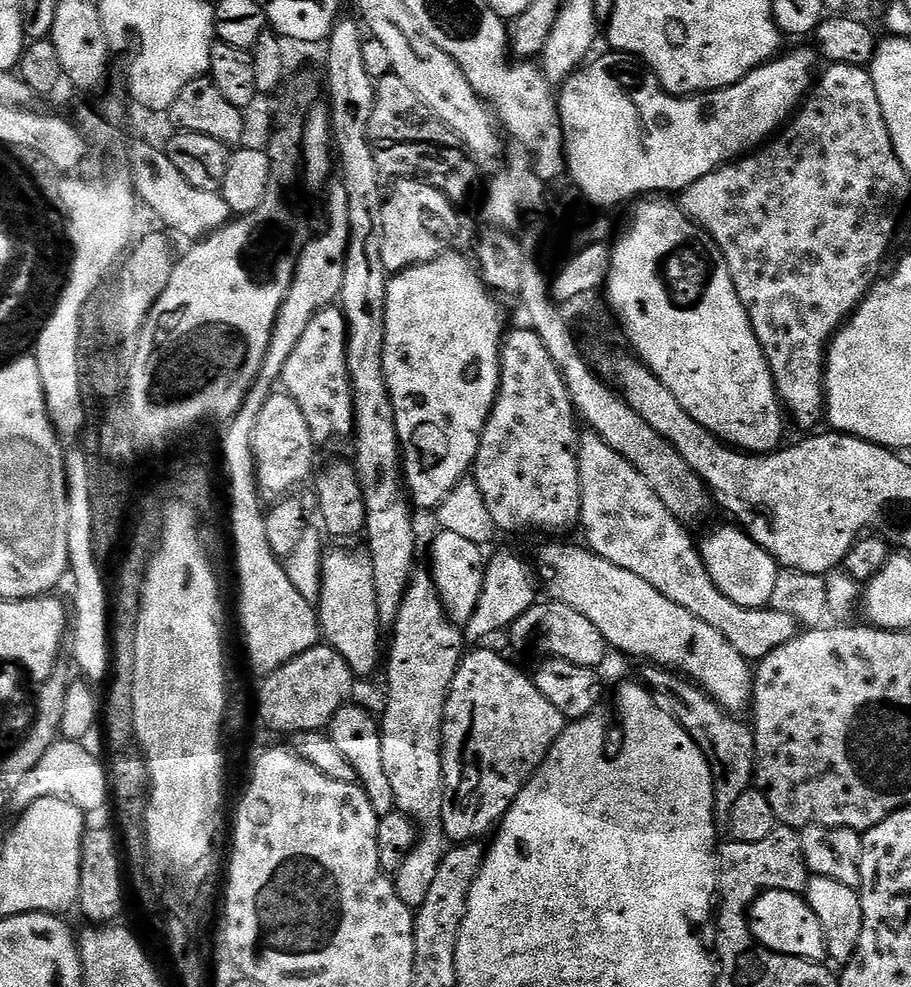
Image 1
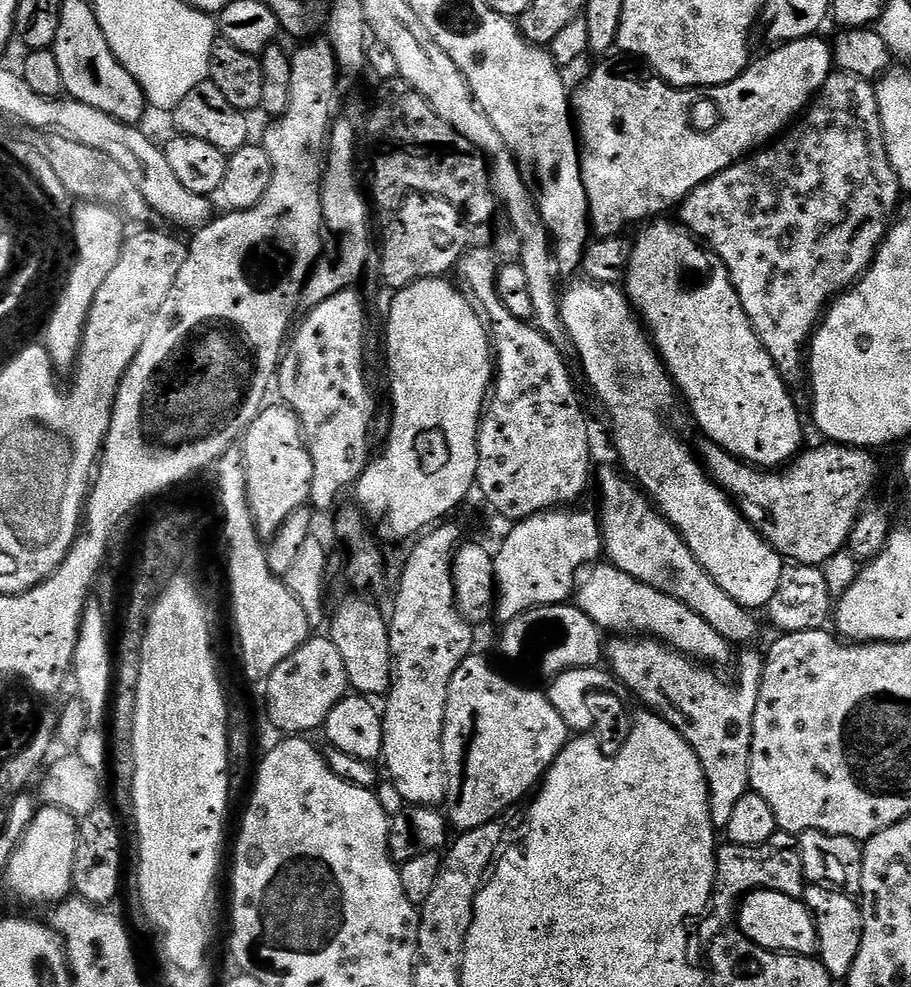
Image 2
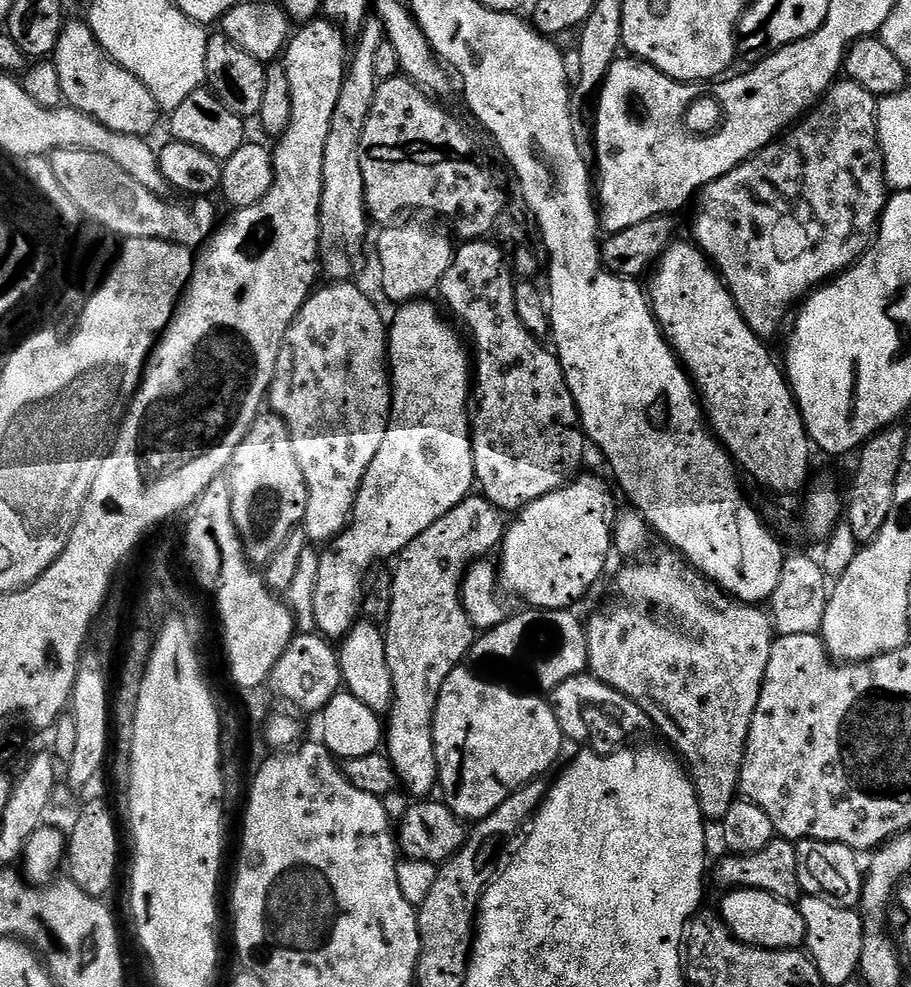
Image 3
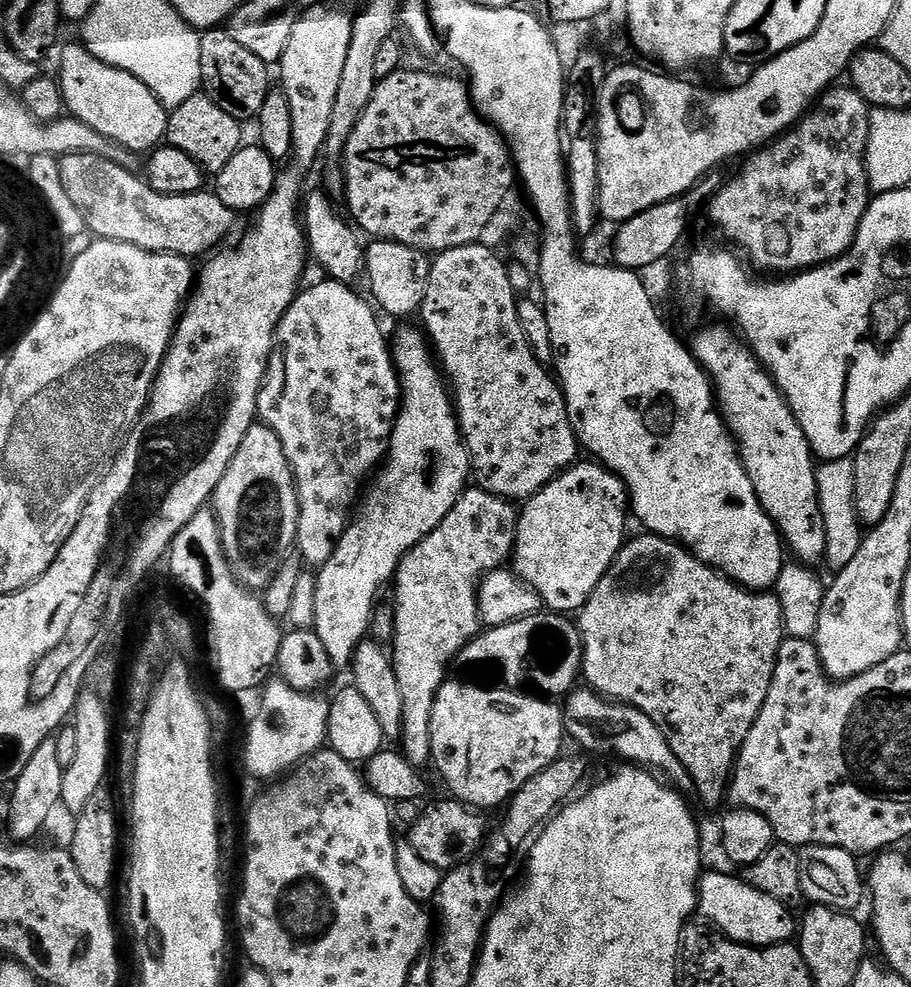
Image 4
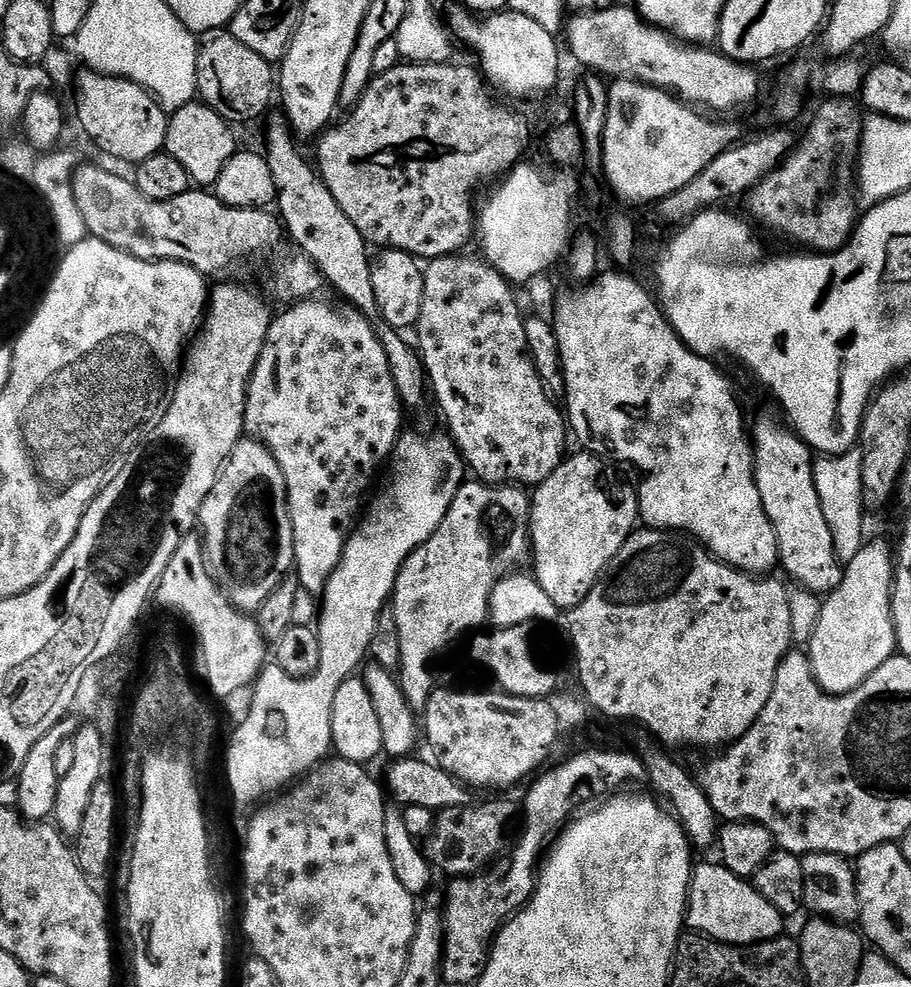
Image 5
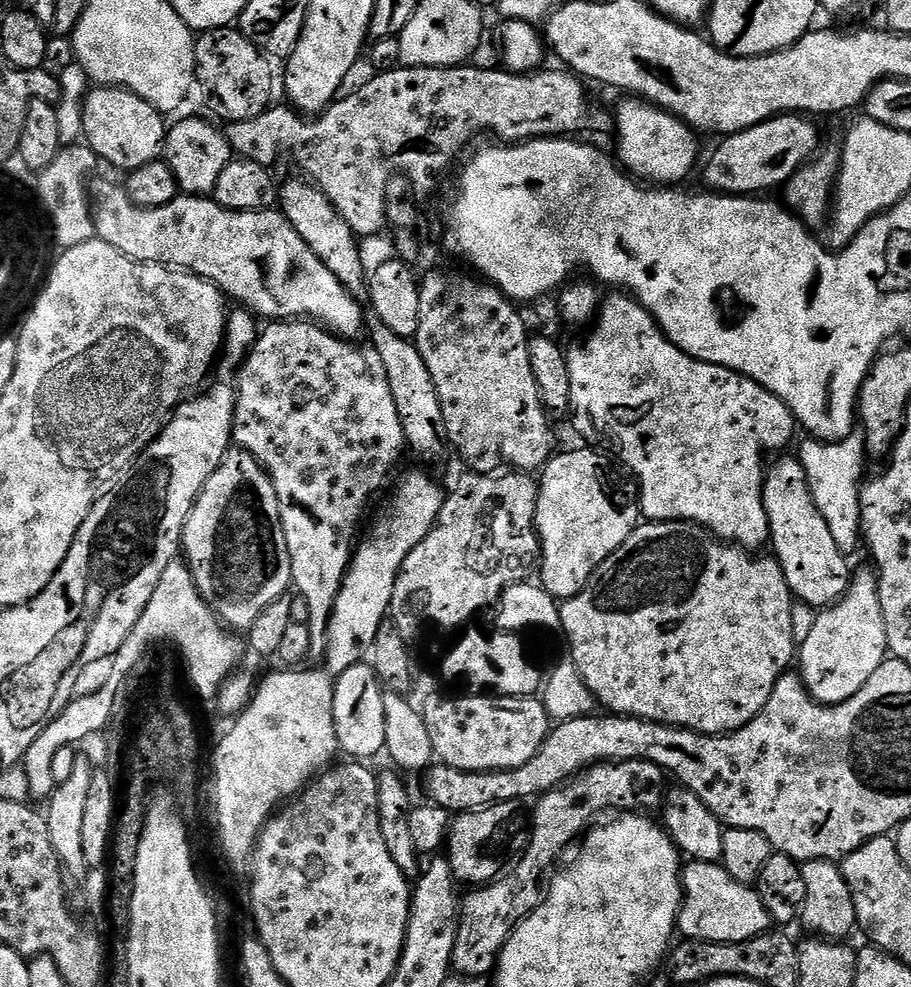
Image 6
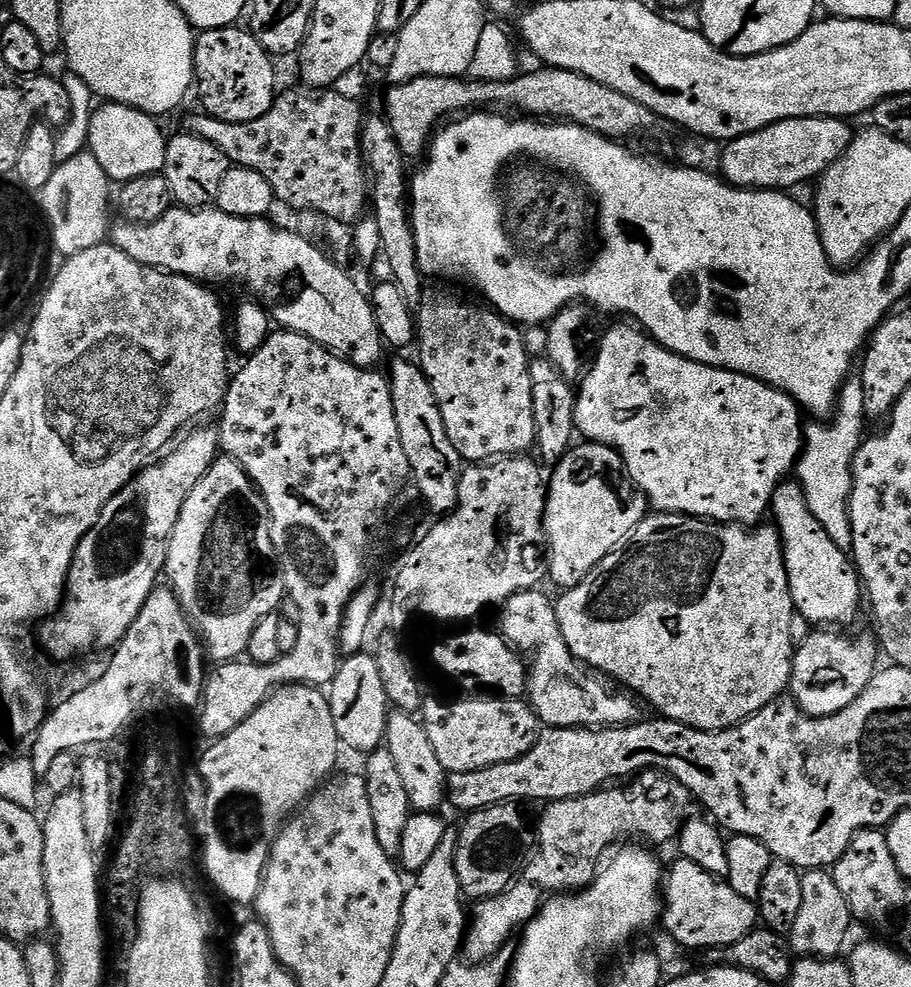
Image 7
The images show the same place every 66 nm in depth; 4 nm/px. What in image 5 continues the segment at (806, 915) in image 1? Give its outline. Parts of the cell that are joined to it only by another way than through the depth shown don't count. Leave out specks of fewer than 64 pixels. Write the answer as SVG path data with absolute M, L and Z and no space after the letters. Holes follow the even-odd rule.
M719 862L697 863L688 883L688 910L686 924L693 933L703 934L709 940L723 944L761 944L777 939L784 928L785 913L775 908L761 894L755 883L745 877L735 876Z

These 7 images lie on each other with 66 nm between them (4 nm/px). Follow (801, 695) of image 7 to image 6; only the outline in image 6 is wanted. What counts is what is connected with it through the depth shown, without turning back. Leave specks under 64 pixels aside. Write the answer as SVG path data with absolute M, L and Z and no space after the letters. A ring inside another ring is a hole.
M871 567L855 569L844 595L817 615L806 642L798 646L798 675L819 704L841 704L870 682L870 674L884 664L888 655L879 579Z

